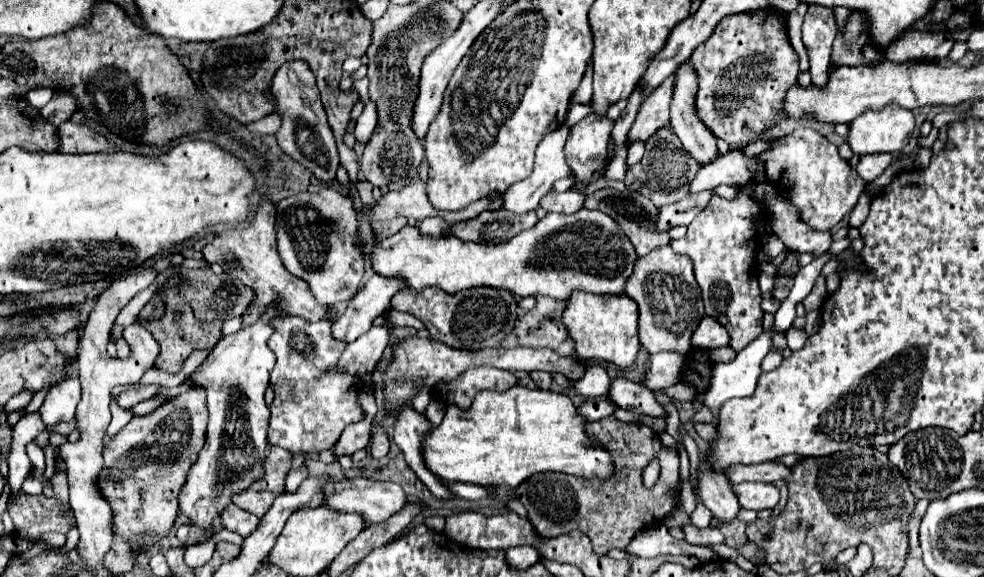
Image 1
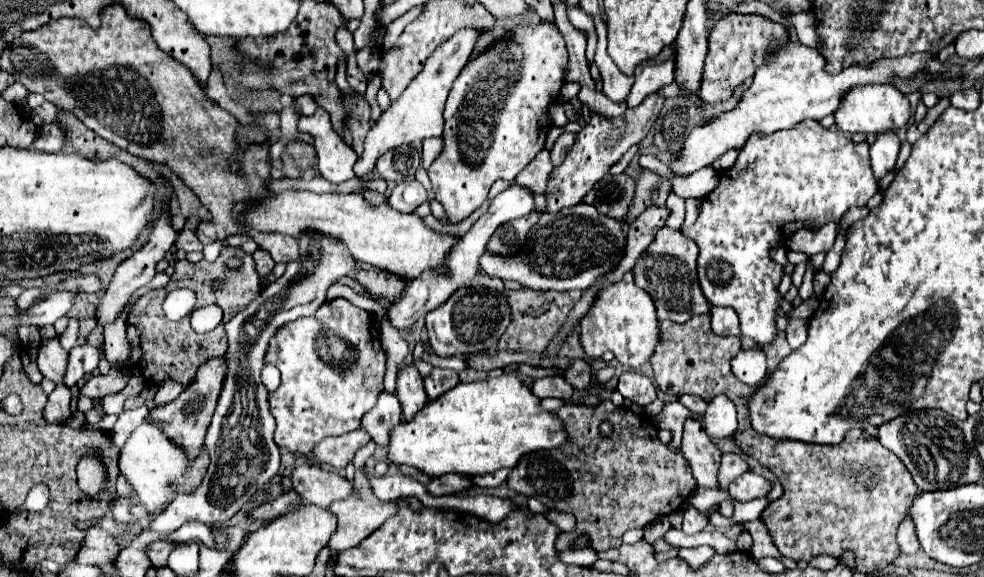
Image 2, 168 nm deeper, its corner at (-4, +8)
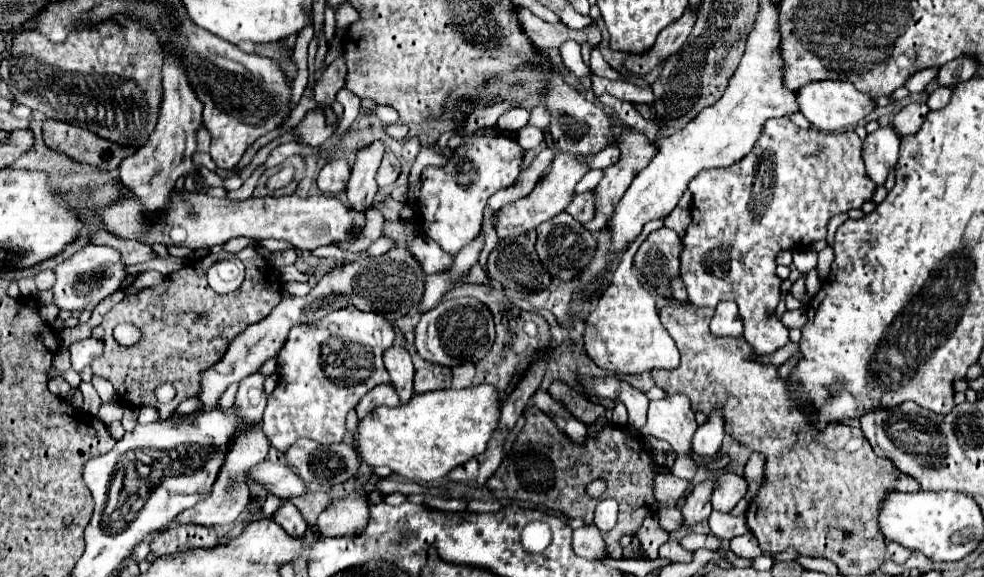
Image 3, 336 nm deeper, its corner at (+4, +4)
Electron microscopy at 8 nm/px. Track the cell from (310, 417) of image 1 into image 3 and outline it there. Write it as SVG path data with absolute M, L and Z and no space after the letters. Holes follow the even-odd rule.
M353 306L337 310L315 324L293 326L289 340L285 342L277 356L279 358L277 362L283 366L279 386L269 394L263 414L263 432L269 438L269 442L281 452L287 452L289 446L293 446L299 438L311 438L321 444L343 442L347 434L345 428L347 412L355 408L371 388L389 382L389 374L385 372L383 366L383 350L393 346L393 340L395 340L393 324L389 324L383 316L377 316L377 312L361 312Z

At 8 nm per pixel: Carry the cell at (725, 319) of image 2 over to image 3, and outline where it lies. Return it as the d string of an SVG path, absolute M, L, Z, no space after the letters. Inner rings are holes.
M721 302L715 308L715 316L711 320L711 332L715 336L741 336L743 322L739 316L735 302Z

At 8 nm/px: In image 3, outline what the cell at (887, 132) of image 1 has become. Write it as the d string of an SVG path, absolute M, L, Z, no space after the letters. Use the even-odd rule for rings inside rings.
M815 80L815 82L801 86L795 96L797 96L799 112L813 126L817 126L819 130L825 130L825 132L841 132L845 126L857 124L859 120L863 120L867 114L871 114L875 110L873 98L859 92L857 88L853 88L853 84L849 84L845 80Z

